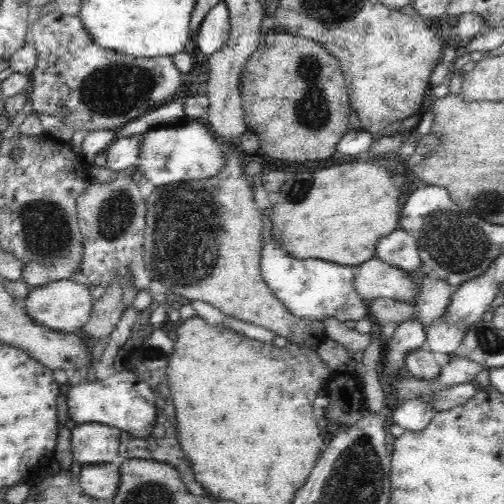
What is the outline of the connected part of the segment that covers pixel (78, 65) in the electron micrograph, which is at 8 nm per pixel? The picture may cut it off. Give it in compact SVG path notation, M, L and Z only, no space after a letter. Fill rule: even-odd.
M58 10L50 11L36 22L31 22L28 40L38 51L37 66L30 74L35 84L31 96L33 109L39 115L58 116L62 124L68 126L72 131L116 132L131 120L174 100L178 88L183 83L183 74L176 67L170 55L138 58L106 50L91 42L90 34L87 34L80 15L68 16Z

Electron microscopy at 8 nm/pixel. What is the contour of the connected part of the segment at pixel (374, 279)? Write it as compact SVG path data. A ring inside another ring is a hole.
M374 258L360 265L360 273L355 278L355 291L366 302L380 297L414 306L418 287L414 277L408 277L402 270Z

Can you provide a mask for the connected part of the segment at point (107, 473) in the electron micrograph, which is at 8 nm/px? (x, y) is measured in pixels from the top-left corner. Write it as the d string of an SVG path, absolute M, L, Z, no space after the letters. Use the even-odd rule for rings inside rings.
M111 463L85 464L80 467L79 485L95 499L111 500L117 490L120 468Z

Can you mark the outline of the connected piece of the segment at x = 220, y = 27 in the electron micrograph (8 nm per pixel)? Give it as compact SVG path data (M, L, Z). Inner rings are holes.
M224 1L219 2L204 18L196 36L196 47L206 57L220 50L229 39L231 22L229 10Z

